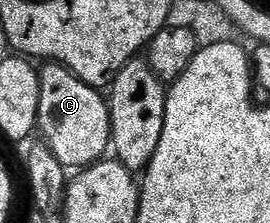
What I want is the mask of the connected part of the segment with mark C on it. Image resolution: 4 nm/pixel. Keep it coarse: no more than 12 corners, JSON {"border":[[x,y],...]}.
{"border":[[67,66],[38,70],[37,133],[66,168],[110,150],[110,108]]}

